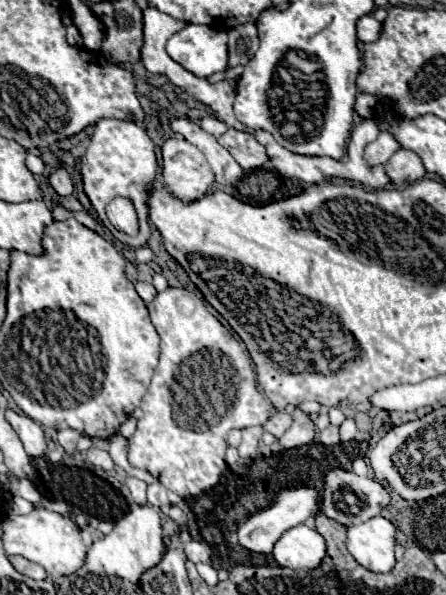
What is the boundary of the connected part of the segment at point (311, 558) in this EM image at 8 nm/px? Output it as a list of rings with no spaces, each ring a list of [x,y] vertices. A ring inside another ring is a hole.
[[[296,525],[274,543],[272,555],[280,567],[310,571],[320,565],[324,551],[326,543],[318,531],[306,525]]]

